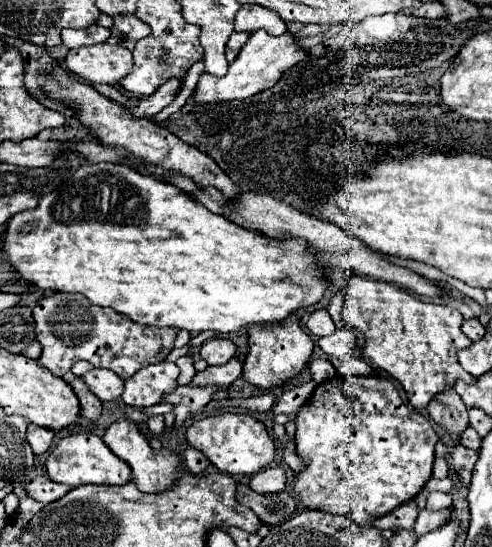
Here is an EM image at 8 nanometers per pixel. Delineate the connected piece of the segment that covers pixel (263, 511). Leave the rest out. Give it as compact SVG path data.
M238 485L236 501L250 507L258 515L258 519L268 525L290 519L294 515L294 509L298 507L298 499L294 499L288 491L274 495L258 495L248 485Z

